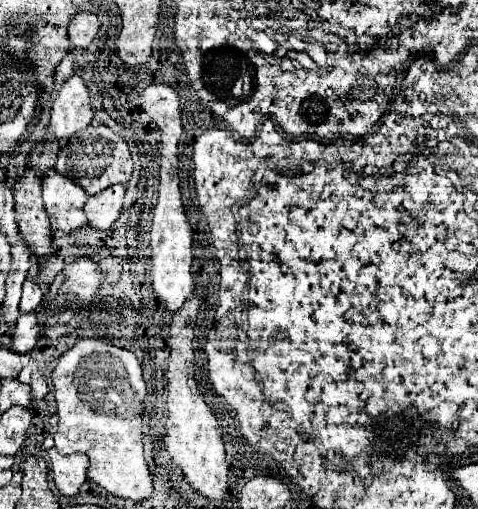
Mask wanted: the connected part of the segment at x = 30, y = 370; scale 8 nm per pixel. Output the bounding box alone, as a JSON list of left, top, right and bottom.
[17,359,49,399]

